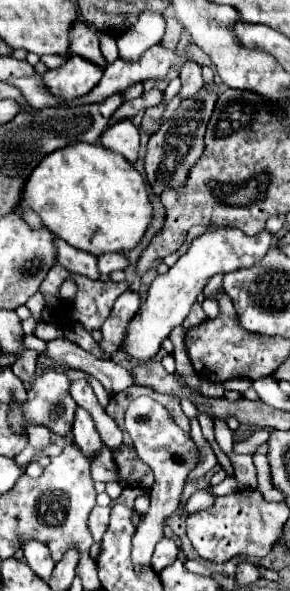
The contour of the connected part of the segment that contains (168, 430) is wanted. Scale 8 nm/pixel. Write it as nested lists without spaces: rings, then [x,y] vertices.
[[[142,396],[136,398],[128,410],[126,410],[126,430],[136,446],[138,456],[152,468],[154,476],[156,476],[156,484],[152,486],[150,494],[152,494],[152,504],[148,514],[142,518],[140,526],[136,528],[134,536],[132,536],[132,560],[136,566],[136,572],[142,572],[146,566],[150,566],[152,560],[152,552],[154,546],[162,540],[164,536],[164,526],[166,520],[178,510],[180,506],[180,494],[186,482],[188,472],[198,464],[200,460],[200,452],[198,446],[192,442],[190,436],[186,436],[172,420],[172,416],[168,414],[168,410],[158,404],[156,400]]]

